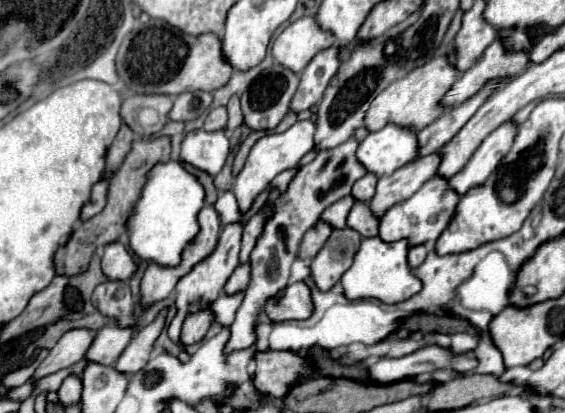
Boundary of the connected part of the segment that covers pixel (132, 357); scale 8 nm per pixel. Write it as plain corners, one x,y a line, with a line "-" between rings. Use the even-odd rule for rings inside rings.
163,308
151,324
137,330
137,336
133,336
131,344
125,348
125,352
117,360
117,368
121,368
121,372
129,372
131,376
133,372
141,370
149,362
153,344
157,336
161,334
161,330
165,328
165,318
167,318
167,308

